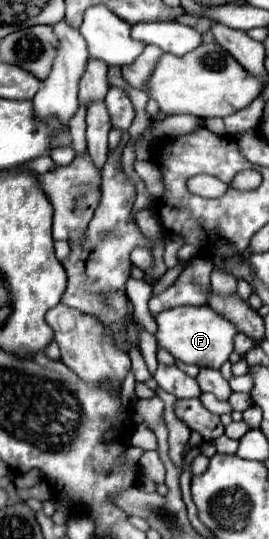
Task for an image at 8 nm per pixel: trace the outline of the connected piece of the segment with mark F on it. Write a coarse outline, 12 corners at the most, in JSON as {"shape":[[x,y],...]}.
{"shape":[[210,306],[154,316],[158,348],[220,368],[236,328]]}

